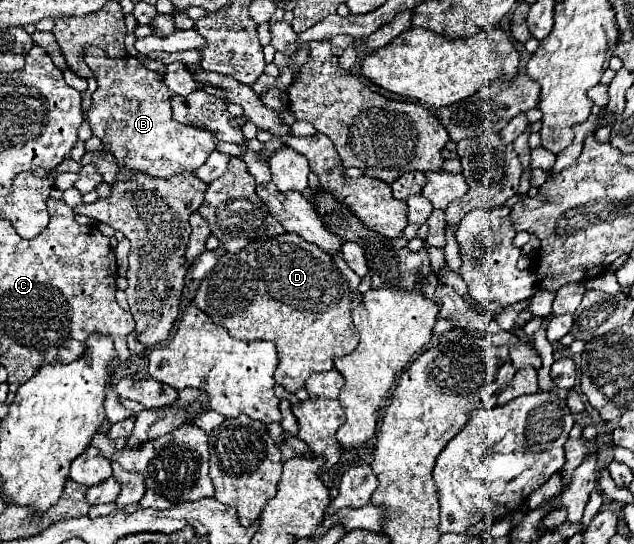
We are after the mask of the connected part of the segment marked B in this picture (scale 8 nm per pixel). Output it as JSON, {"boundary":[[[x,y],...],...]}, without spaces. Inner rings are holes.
{"boundary":[[[89,46],[83,52],[99,88],[93,92],[93,106],[87,112],[93,135],[101,138],[103,150],[111,152],[121,168],[143,172],[155,178],[171,178],[185,170],[197,170],[215,150],[217,138],[207,130],[179,124],[171,116],[171,92],[165,80],[133,56],[109,58],[103,50]]]}

